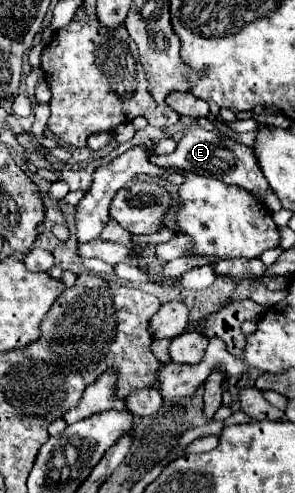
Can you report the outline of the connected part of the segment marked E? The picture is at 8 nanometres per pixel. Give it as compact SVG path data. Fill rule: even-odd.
M191 125L187 135L177 143L177 149L169 155L151 155L149 161L153 161L159 167L179 167L185 169L189 173L197 173L203 177L217 177L229 185L239 185L251 193L261 193L267 195L269 191L269 183L263 177L263 171L257 163L255 157L255 149L241 145L241 143L233 143L233 141L219 141L219 137L211 131L201 129L199 125Z

